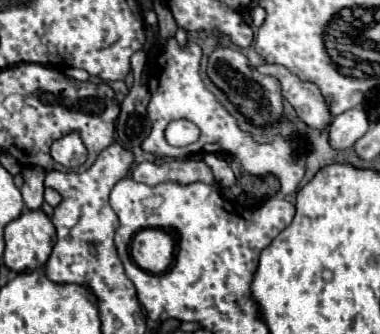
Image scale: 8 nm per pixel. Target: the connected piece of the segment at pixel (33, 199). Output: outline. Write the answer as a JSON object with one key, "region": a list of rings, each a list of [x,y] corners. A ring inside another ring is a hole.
{"region":[[[23,168],[23,186],[21,186],[21,194],[25,200],[25,206],[29,210],[37,210],[43,204],[43,176],[45,170],[43,168]]]}

